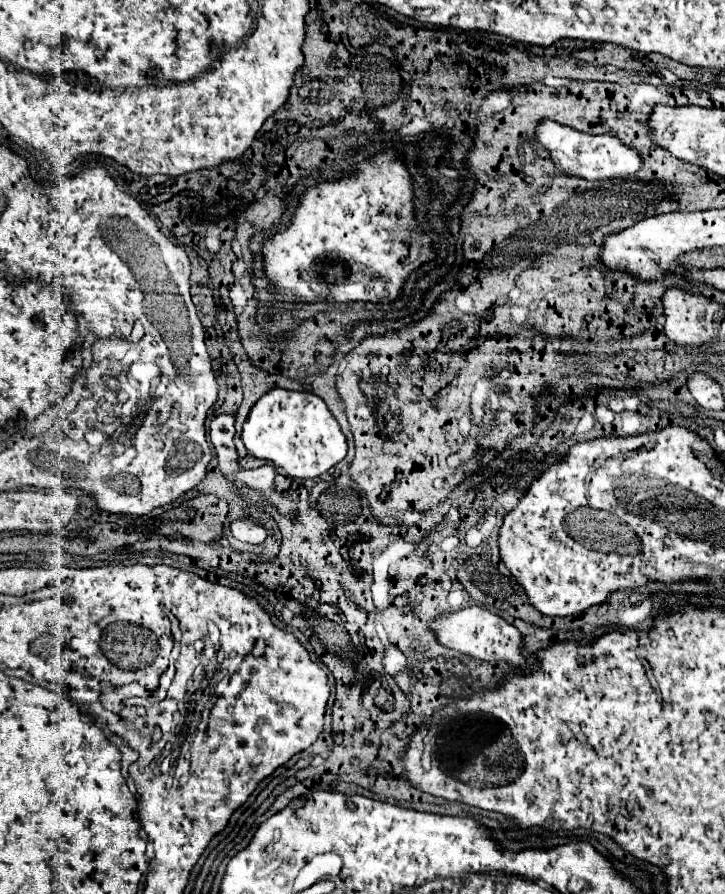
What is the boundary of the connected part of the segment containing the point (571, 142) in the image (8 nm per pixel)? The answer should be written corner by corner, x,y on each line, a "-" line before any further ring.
543,120
537,128
537,140
551,152
553,162
567,174
581,176
585,180
605,180
613,176
635,174
641,168
641,158
631,148
625,148
613,136
591,136
577,132
569,126
561,126
553,120

